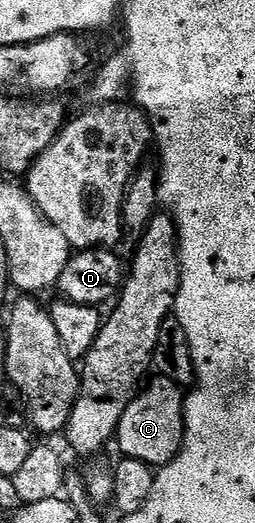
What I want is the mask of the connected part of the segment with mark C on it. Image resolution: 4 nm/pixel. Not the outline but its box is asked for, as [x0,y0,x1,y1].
[114,375,186,467]

